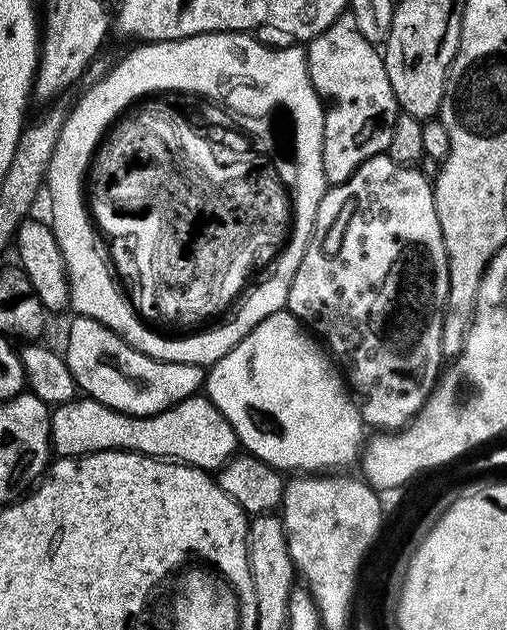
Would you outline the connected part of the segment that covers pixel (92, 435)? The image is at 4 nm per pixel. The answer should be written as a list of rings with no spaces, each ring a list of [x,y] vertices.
[[[195,395],[176,403],[170,409],[147,417],[134,417],[130,413],[121,413],[93,399],[66,401],[63,405],[53,406],[50,414],[50,448],[58,457],[83,457],[89,453],[107,453],[119,449],[122,453],[141,453],[143,457],[176,461],[190,465],[193,469],[217,471],[235,456],[239,444],[238,436],[230,430],[228,419],[220,415],[220,411],[210,402],[210,398]]]

